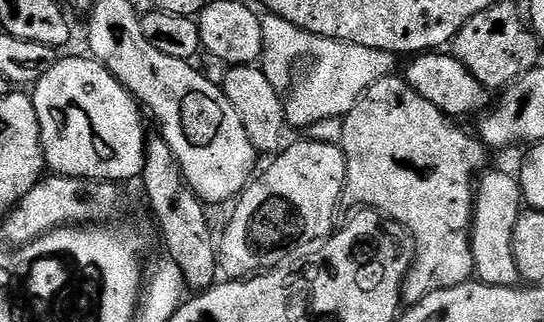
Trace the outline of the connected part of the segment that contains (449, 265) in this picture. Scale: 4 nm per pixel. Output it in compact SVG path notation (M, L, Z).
M397 74L383 77L380 81L374 82L373 86L369 86L367 92L356 101L353 108L341 120L341 125L343 125L341 147L343 149L343 157L347 163L346 191L349 193L349 196L351 192L352 198L357 203L363 204L359 206L362 206L364 209L374 210L380 216L386 216L388 220L398 222L411 238L413 259L411 261L411 269L407 271L407 277L403 283L403 304L407 306L421 302L421 298L425 298L437 290L445 290L458 284L468 283L475 276L475 263L473 262L473 250L471 249L471 216L475 212L477 177L484 171L485 165L483 163L486 162L489 152L472 133L471 137L469 133L462 132L455 124L458 123L452 117L446 116L441 110L437 110L437 106L433 106L433 102L425 102L425 98L421 98L421 94L417 94L407 84L406 79Z

